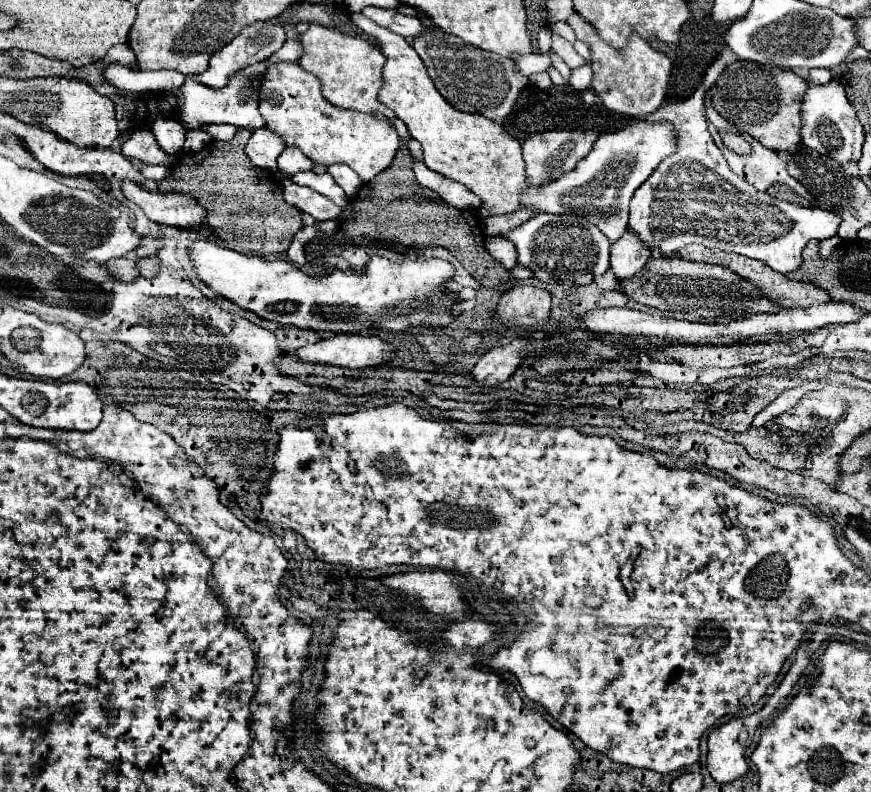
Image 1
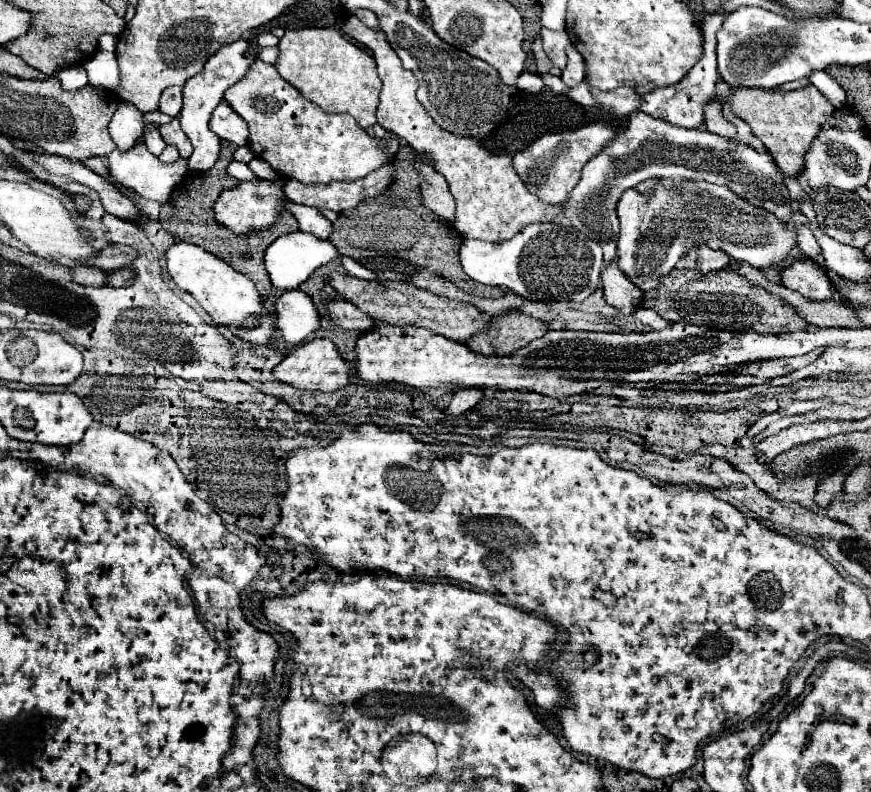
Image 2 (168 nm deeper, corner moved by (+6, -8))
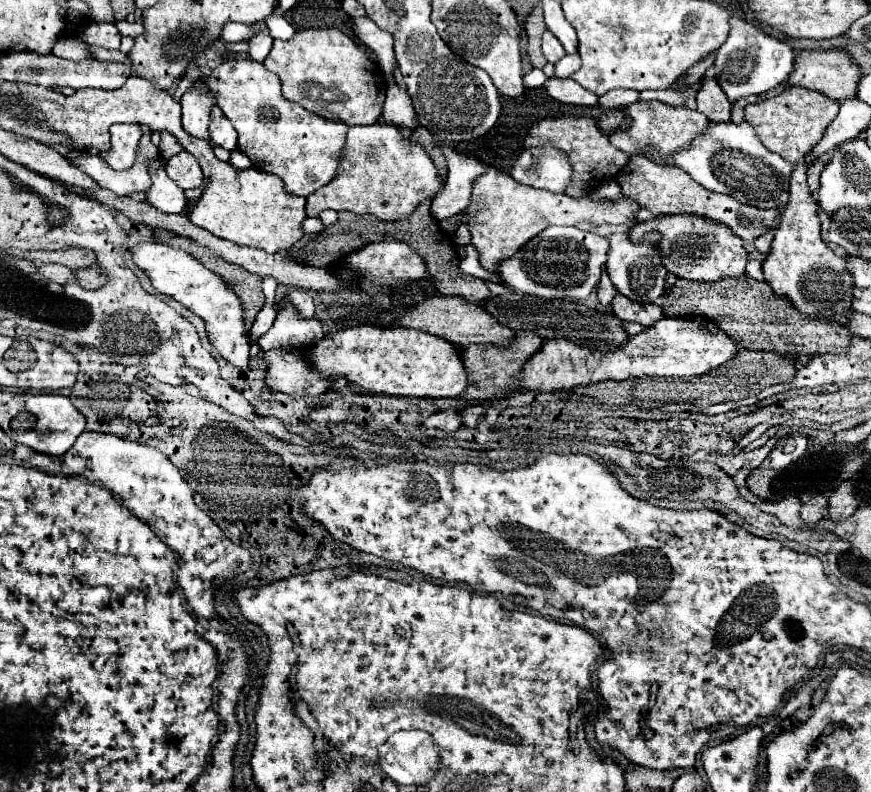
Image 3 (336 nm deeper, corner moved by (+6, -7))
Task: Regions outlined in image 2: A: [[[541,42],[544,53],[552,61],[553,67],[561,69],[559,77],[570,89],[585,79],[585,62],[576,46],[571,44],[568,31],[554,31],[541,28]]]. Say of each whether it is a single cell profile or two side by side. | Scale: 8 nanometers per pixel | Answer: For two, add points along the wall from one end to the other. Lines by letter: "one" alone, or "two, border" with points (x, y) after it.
A: two, border (571, 44), (566, 48), (566, 62), (562, 69)

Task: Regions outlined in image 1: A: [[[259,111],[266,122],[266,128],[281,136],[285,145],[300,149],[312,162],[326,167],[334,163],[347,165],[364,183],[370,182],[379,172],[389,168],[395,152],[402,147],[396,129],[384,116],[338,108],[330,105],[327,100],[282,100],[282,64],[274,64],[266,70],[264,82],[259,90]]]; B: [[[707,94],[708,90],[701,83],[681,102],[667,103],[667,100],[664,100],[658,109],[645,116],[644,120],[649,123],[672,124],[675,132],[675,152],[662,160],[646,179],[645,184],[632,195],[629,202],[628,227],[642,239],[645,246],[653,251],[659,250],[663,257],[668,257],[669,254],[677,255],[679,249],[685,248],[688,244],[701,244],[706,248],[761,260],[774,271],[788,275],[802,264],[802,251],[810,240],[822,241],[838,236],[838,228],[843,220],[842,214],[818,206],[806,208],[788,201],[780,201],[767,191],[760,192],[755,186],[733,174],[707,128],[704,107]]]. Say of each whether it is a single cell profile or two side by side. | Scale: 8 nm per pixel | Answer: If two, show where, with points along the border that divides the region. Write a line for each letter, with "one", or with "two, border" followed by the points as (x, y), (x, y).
A: one
B: one

